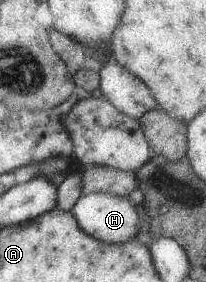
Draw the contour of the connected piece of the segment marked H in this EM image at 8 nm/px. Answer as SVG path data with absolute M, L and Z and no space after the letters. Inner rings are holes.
M89 193L81 195L75 206L70 210L79 226L93 238L106 243L126 243L135 239L141 230L141 218L138 207L128 197L120 197L109 193Z

